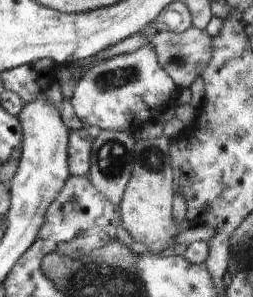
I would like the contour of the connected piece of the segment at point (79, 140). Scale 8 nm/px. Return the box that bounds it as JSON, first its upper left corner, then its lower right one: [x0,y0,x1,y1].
[68,127,93,177]

